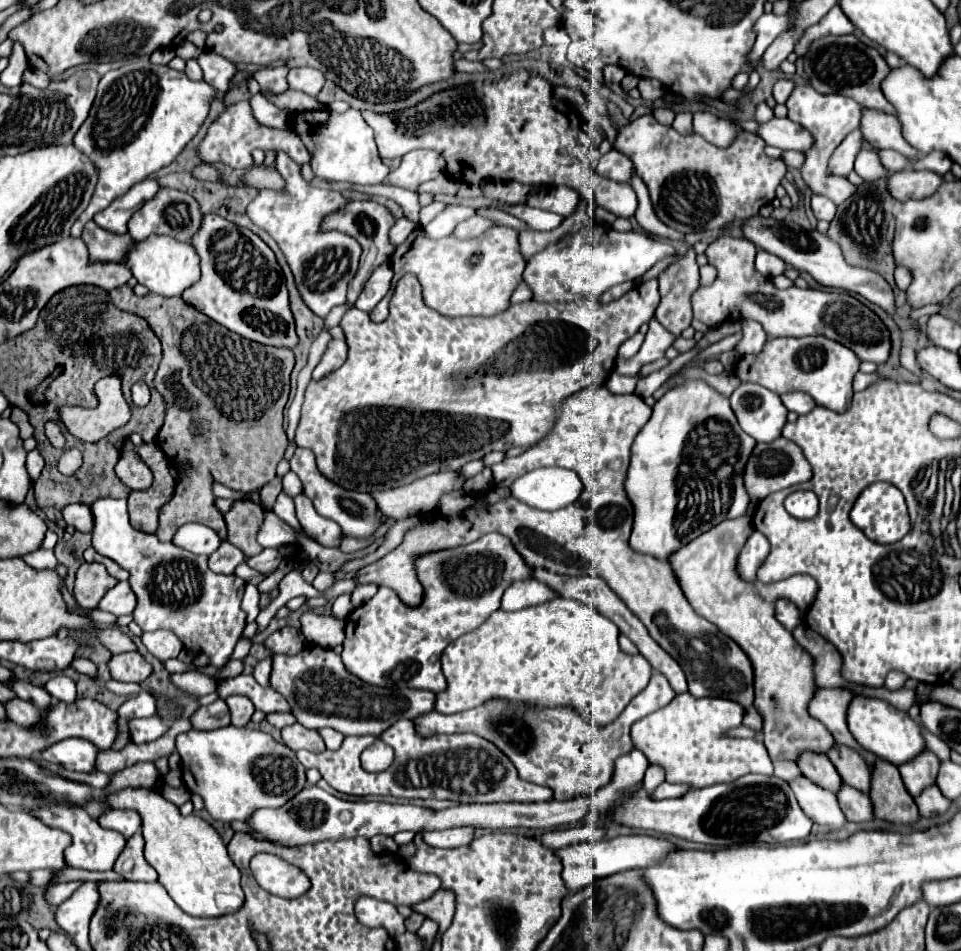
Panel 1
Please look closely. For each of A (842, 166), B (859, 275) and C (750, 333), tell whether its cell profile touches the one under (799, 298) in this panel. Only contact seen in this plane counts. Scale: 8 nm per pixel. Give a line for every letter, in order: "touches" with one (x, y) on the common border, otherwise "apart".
A: apart
B: touches (835, 289)
C: touches (759, 325)

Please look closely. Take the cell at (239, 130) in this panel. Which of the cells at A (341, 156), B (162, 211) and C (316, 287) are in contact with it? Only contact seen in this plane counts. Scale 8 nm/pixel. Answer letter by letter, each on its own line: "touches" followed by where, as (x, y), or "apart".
A: touches (302, 143)
B: apart
C: touches (288, 156)

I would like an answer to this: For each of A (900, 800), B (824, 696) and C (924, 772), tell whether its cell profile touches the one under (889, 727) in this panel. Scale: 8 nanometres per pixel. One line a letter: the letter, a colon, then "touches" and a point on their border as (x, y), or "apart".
A: touches (887, 761)
B: touches (852, 734)
C: touches (913, 757)

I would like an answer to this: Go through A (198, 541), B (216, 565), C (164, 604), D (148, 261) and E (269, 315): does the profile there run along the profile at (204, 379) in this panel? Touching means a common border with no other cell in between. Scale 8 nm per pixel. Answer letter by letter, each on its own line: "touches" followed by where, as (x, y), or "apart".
A: touches (200, 523)
B: touches (236, 547)
C: touches (161, 539)
D: touches (164, 295)
E: touches (230, 329)

